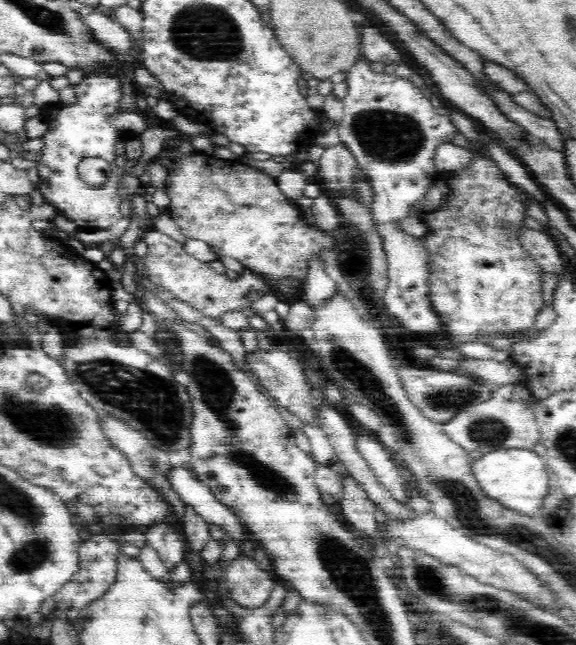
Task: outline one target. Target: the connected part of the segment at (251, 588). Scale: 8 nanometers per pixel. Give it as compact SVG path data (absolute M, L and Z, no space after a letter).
M242 552L230 562L224 577L231 599L250 610L267 600L276 579L260 569L253 558Z

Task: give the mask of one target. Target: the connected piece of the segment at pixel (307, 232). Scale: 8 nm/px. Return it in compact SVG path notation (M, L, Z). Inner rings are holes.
M194 152L192 154L184 154L183 156L180 156L179 158L176 158L173 163L172 163L172 170L171 172L168 172L167 178L165 180L165 191L168 197L170 198L170 211L169 215L174 219L178 227L180 227L180 231L182 231L182 234L187 238L187 239L196 239L196 240L201 240L204 241L206 244L210 245L210 248L216 253L217 259L219 258L234 258L234 260L238 260L238 262L242 263L242 266L248 265L251 269L256 269L257 272L260 272L260 274L265 274L267 276L267 280L271 282L272 286L275 286L277 288L276 294L277 296L283 296L283 298L296 298L298 294L302 295L301 293L305 290L305 285L307 284L307 277L308 277L308 266L310 266L310 260L314 258L314 256L321 256L322 250L326 248L334 248L336 244L335 237L331 233L326 233L324 234L324 231L322 232L321 230L314 230L314 228L310 228L304 220L302 220L303 214L300 214L302 210L298 210L298 207L296 204L292 204L287 200L287 197L284 196L284 193L280 190L280 187L278 186L278 183L276 182L276 178L263 173L259 169L256 169L254 167L250 167L249 165L243 164L242 162L239 162L236 159L230 159L230 160L222 160L219 156L217 157L214 154L206 154L204 152Z

